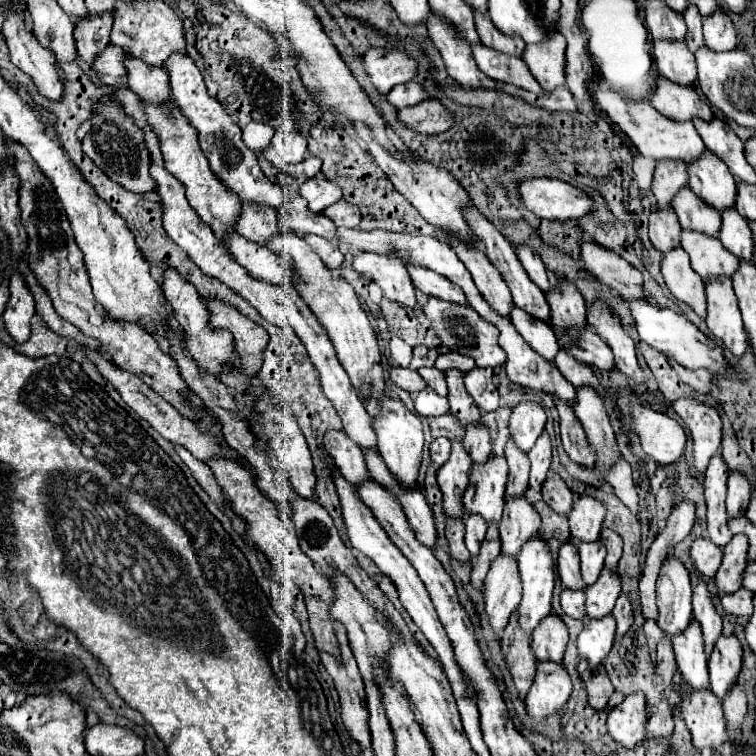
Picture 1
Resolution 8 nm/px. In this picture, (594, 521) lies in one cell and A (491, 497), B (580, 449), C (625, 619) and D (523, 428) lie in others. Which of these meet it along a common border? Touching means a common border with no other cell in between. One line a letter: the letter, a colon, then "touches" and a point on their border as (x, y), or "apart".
A: apart
B: apart
C: apart
D: apart

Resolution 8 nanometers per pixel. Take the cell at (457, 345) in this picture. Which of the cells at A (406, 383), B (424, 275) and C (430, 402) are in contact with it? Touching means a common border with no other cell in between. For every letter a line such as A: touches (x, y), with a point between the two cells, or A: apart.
A: apart
B: touches (446, 300)
C: apart

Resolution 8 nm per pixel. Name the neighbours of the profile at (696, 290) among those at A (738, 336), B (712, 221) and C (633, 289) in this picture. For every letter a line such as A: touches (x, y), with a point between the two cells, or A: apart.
A: touches (706, 302)
B: apart
C: apart

